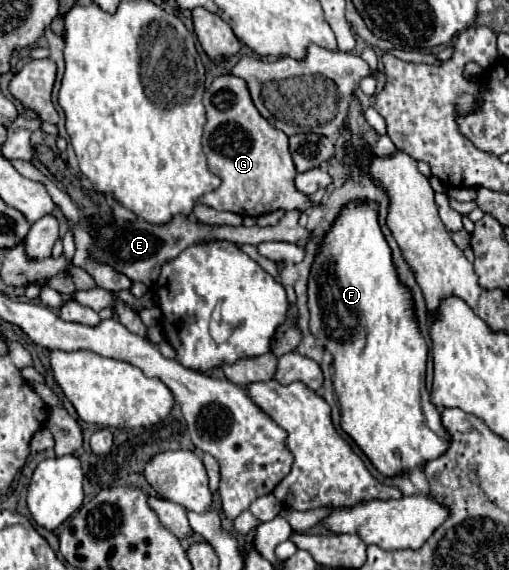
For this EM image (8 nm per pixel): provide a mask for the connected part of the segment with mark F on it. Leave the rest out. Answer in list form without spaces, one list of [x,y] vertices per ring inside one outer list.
[[[350,201],[334,219],[318,245],[310,269],[308,309],[312,335],[324,339],[324,349],[334,357],[334,391],[340,403],[342,429],[356,441],[372,465],[382,475],[392,477],[420,467],[426,459],[440,457],[448,449],[450,437],[442,429],[440,413],[430,401],[424,383],[428,347],[418,327],[412,289],[400,281],[390,245],[378,225],[378,203]]]

